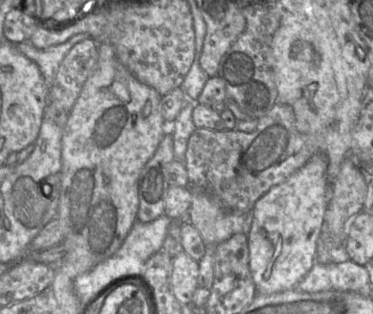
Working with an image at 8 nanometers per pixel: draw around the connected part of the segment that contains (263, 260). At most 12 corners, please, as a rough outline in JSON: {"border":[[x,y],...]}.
{"border":[[314,154],[254,204],[257,293],[296,288],[316,262],[330,197]]}

